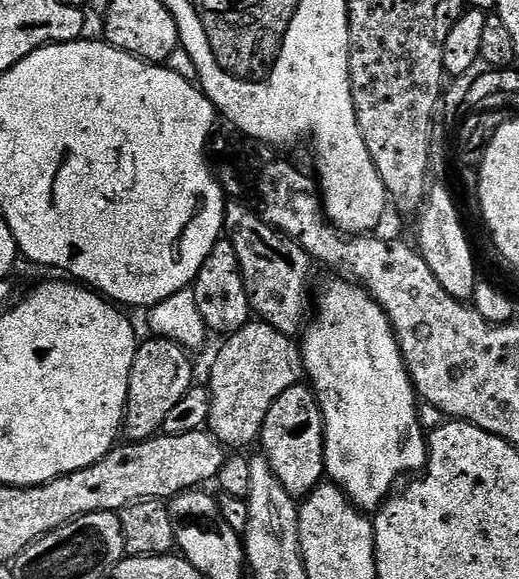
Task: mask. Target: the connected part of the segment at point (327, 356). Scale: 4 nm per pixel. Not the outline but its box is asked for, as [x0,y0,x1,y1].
[300,279,428,511]

